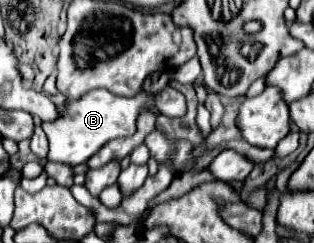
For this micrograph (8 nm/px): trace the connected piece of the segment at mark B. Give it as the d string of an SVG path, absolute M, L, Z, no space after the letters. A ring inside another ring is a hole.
M95 89L85 93L81 99L67 106L65 117L55 123L43 123L43 131L49 139L49 161L65 163L65 165L81 165L89 157L93 157L105 143L117 137L131 137L135 133L135 121L143 109L159 115L155 107L155 97L139 91L135 97L117 97L105 89Z

